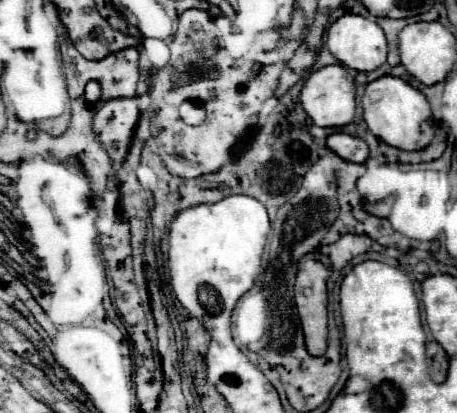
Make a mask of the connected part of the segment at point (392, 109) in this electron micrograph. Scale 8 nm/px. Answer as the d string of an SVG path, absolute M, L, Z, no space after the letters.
M381 77L371 81L363 95L363 119L369 131L383 143L397 147L401 151L421 151L433 139L433 119L431 109L421 91L397 77Z

